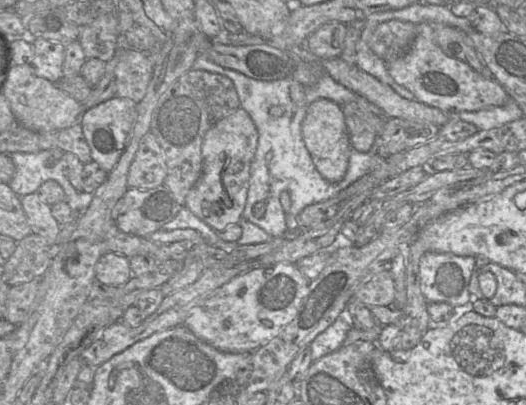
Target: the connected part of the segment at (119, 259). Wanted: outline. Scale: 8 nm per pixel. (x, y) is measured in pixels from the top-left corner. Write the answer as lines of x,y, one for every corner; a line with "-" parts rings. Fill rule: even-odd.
115,252
103,254
95,265
95,278
103,284
122,286
131,277
129,258

